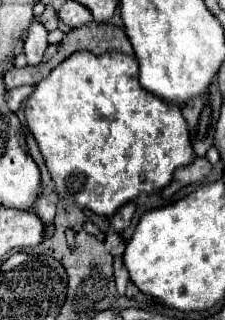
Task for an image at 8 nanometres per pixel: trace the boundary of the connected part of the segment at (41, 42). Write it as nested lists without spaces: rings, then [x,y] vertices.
[[[33,19],[31,25],[29,25],[29,31],[27,31],[27,63],[29,65],[37,65],[47,49],[47,35],[49,31],[45,29],[45,25],[39,21],[39,19]]]

